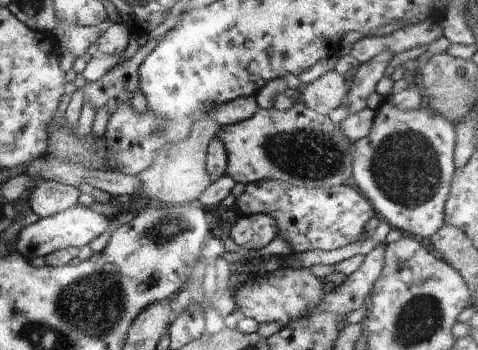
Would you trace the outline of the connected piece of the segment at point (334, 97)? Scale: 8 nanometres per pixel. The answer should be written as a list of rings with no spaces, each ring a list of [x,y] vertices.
[[[336,70],[321,75],[311,84],[300,88],[304,105],[316,113],[328,116],[333,109],[341,106],[347,95],[349,77],[342,76]]]

